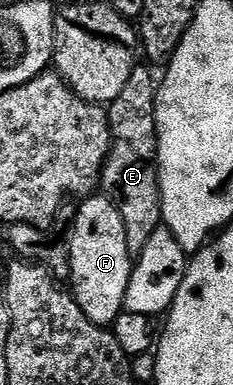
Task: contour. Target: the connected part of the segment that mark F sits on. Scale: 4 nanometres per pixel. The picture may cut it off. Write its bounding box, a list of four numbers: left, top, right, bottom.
[68,195,132,326]

